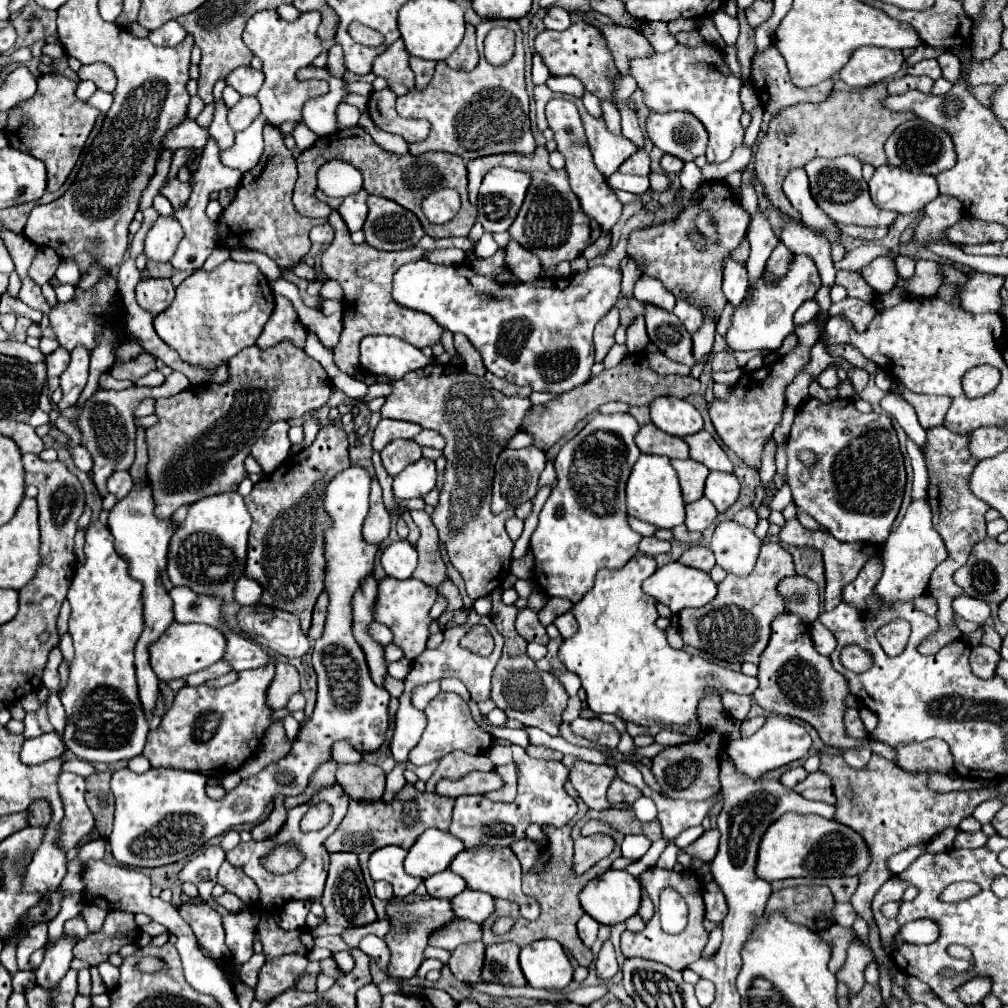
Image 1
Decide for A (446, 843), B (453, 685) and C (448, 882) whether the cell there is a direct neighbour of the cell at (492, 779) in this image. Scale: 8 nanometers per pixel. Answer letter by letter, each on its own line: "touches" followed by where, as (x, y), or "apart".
A: apart
B: apart
C: apart

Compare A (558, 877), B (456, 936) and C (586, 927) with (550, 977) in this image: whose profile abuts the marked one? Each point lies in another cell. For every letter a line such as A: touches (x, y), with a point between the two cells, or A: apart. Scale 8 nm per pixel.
A: touches (548, 938)
B: apart
C: apart

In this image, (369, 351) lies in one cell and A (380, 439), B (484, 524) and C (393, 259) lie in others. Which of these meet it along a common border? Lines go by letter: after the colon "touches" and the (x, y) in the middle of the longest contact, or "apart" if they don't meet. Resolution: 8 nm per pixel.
A: apart
B: touches (406, 373)
C: touches (387, 335)

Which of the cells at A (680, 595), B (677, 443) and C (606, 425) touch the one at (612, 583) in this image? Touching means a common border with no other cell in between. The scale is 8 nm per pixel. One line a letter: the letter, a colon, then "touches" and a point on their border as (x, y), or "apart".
A: touches (648, 593)
B: apart
C: touches (597, 572)

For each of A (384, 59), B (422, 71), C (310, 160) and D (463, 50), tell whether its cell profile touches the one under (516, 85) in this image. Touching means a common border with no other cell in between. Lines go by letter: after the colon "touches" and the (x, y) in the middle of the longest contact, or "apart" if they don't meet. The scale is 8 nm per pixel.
A: touches (407, 92)
B: touches (429, 80)
C: touches (439, 150)
D: touches (478, 56)

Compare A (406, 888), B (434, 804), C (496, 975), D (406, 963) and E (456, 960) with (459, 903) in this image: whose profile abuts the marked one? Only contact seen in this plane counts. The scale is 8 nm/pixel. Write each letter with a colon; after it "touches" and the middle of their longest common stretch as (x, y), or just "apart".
A: apart
B: apart
C: apart
D: touches (453, 909)
E: apart

